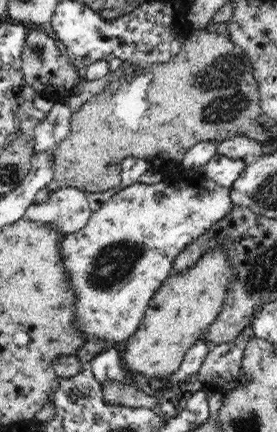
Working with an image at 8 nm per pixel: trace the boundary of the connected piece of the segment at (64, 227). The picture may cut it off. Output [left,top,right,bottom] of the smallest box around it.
[23,188,92,235]

